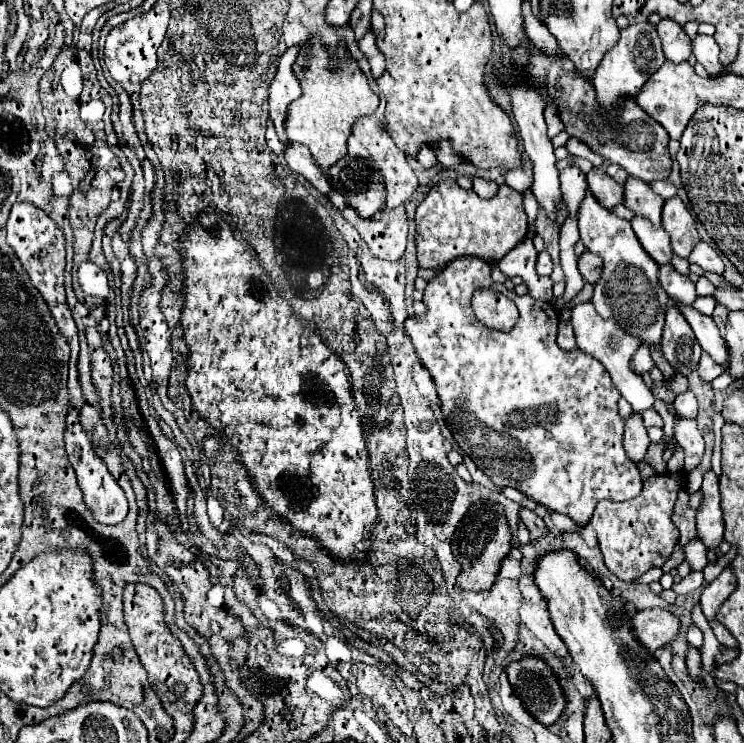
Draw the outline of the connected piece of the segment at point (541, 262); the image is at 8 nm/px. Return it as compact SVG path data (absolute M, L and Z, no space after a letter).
M546 250L538 254L536 272L538 272L540 276L550 276L550 274L552 274L552 258L550 258L550 254L548 254Z

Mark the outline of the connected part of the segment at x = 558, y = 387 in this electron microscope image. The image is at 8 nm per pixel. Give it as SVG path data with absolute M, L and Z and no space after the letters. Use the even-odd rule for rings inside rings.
M456 258L454 262L450 262L436 278L432 278L424 290L424 304L428 306L428 312L424 316L414 316L414 318L408 318L404 322L406 326L406 332L408 336L412 338L412 344L414 344L414 350L416 354L420 356L422 364L428 368L434 384L436 384L436 392L438 392L438 398L440 398L440 410L444 414L444 422L446 426L452 430L452 436L456 440L456 444L476 462L476 466L500 488L504 486L510 486L510 488L516 488L520 490L524 496L528 496L530 500L538 502L540 506L544 506L548 512L558 512L558 514L566 514L568 518L574 520L576 526L586 526L592 518L592 512L596 508L596 504L600 500L628 500L628 498L634 498L640 490L642 490L642 478L640 478L640 472L636 468L636 464L626 456L624 448L622 448L622 434L624 434L624 418L618 414L618 400L620 400L620 392L616 390L616 386L612 384L612 378L608 376L608 372L604 372L604 366L598 362L598 360L592 360L592 356L588 356L586 352L580 352L580 350L572 350L572 352L566 352L562 350L558 344L556 344L556 328L558 328L558 312L552 304L548 302L540 302L540 300L534 300L532 296L524 294L524 296L518 296L516 292L510 292L506 290L504 284L496 284L492 278L490 278L490 264L486 264L484 260L480 258ZM476 288L492 288L492 290L498 290L502 292L504 296L508 296L520 310L520 320L516 322L516 326L510 330L510 332L496 332L496 330L490 330L486 326L482 326L482 322L474 316L472 312L472 306L470 306L470 298L472 298L472 292Z

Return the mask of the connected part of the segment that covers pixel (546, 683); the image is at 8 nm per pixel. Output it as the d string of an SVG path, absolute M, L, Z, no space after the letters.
M524 658L520 662L512 662L508 664L506 674L514 694L538 722L550 726L560 718L566 700L556 676L544 660Z

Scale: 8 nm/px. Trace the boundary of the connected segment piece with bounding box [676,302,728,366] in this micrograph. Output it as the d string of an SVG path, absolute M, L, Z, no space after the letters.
M676 302L676 306L682 312L682 316L686 318L686 322L690 324L690 328L692 328L694 336L698 338L702 350L708 352L718 364L728 366L728 348L724 348L724 340L720 336L718 326L714 324L714 320L710 316L700 314L692 306L684 306L680 302Z

